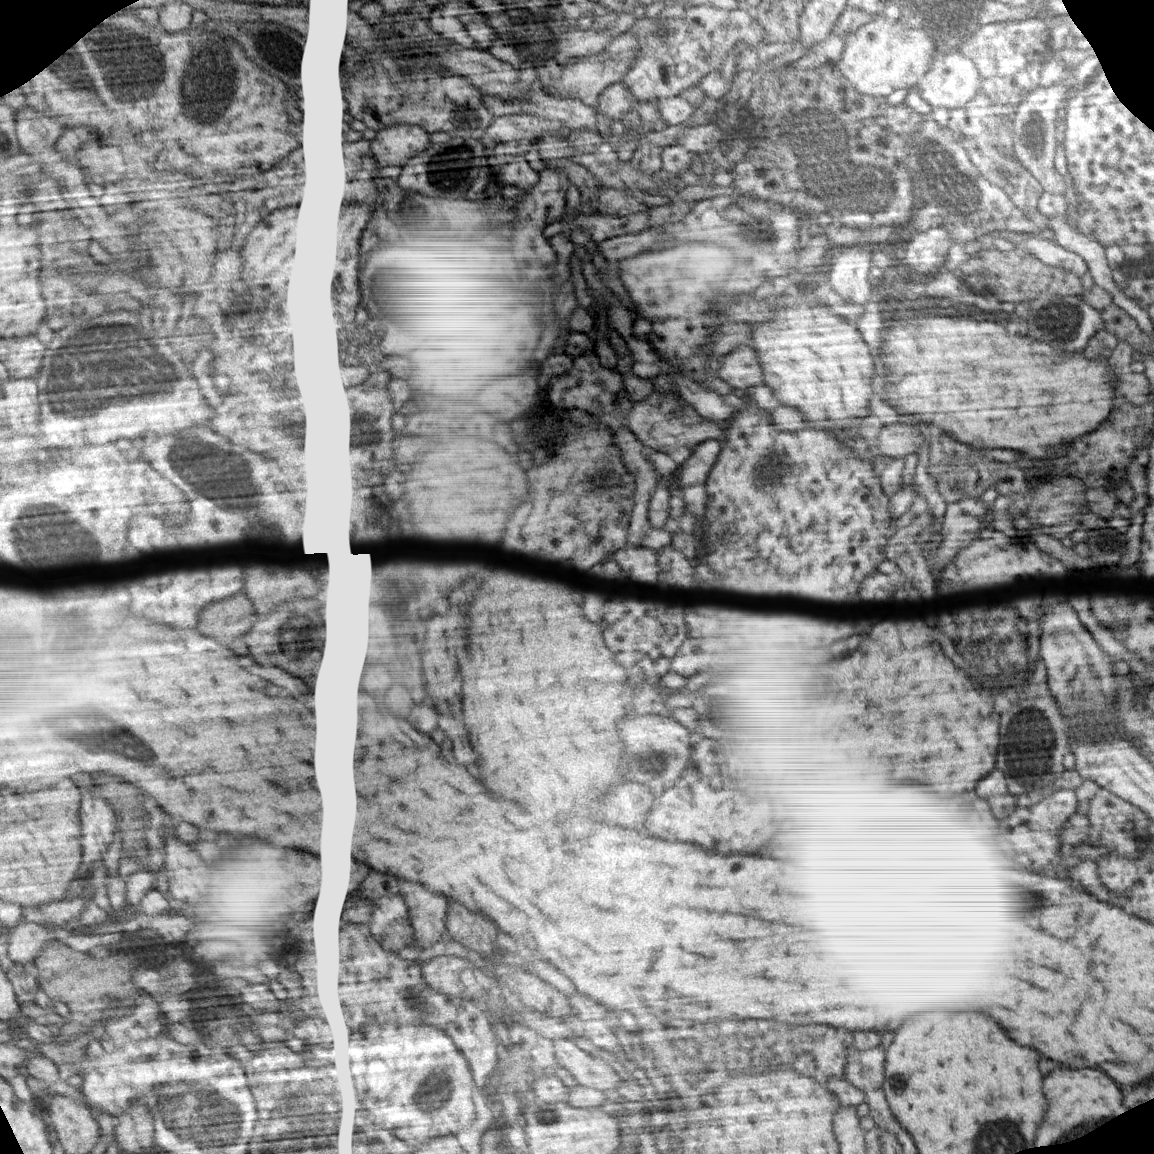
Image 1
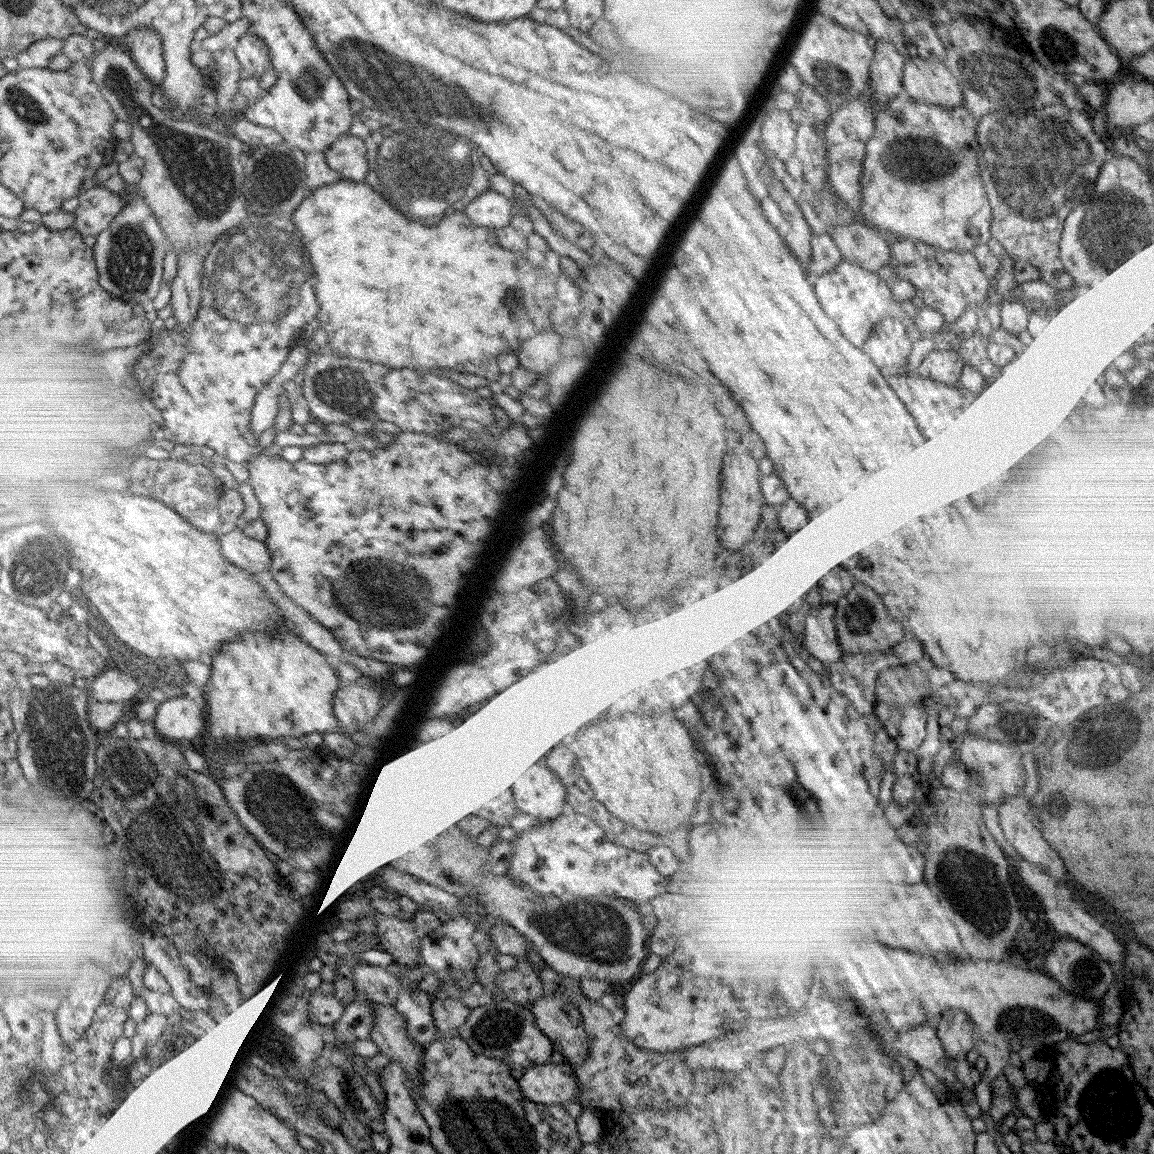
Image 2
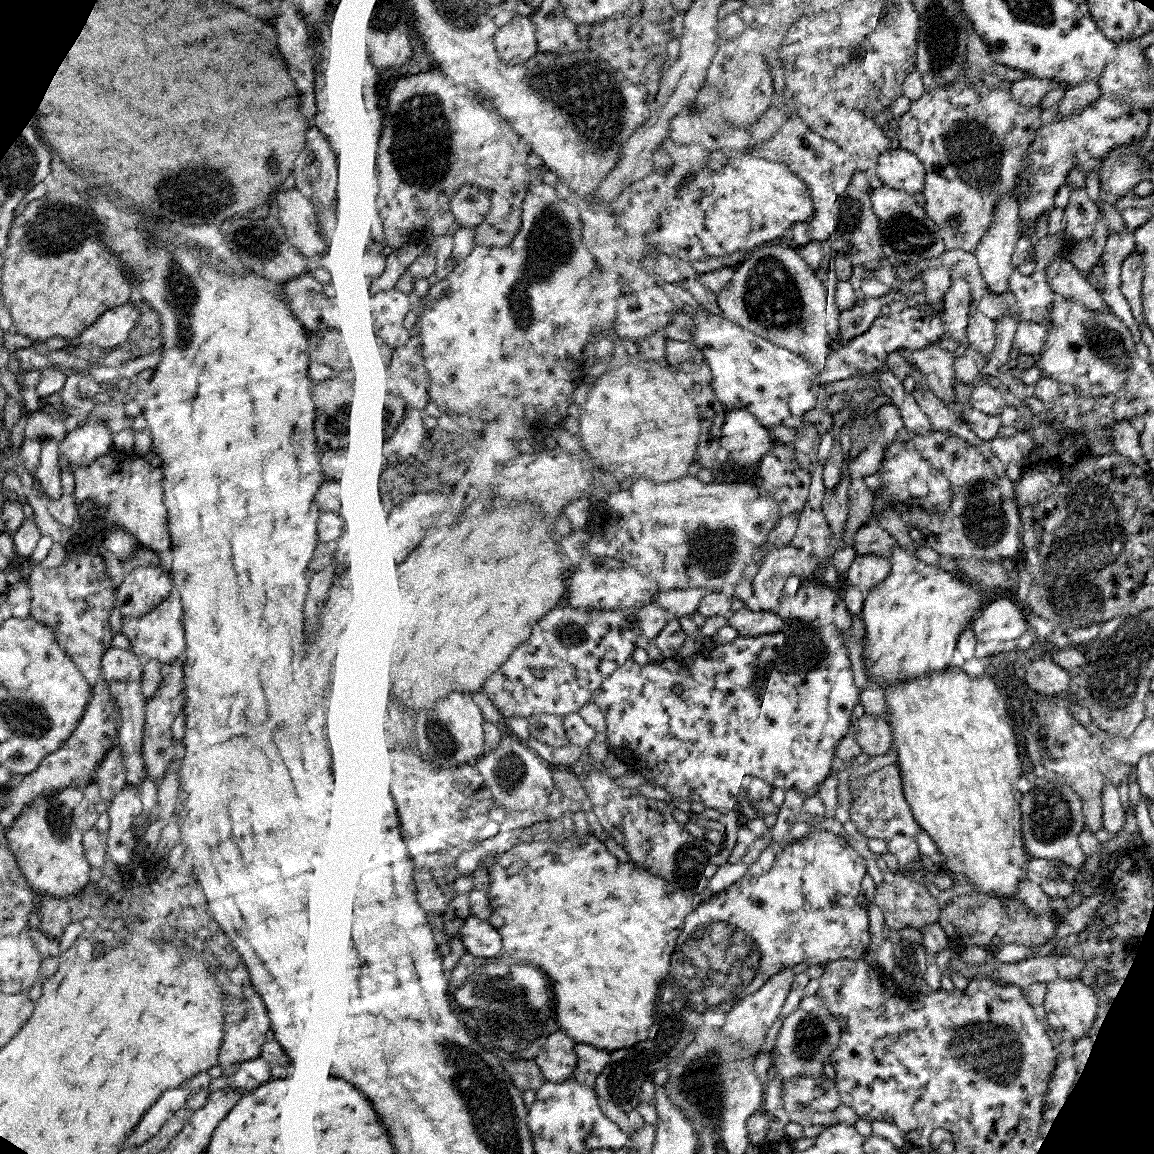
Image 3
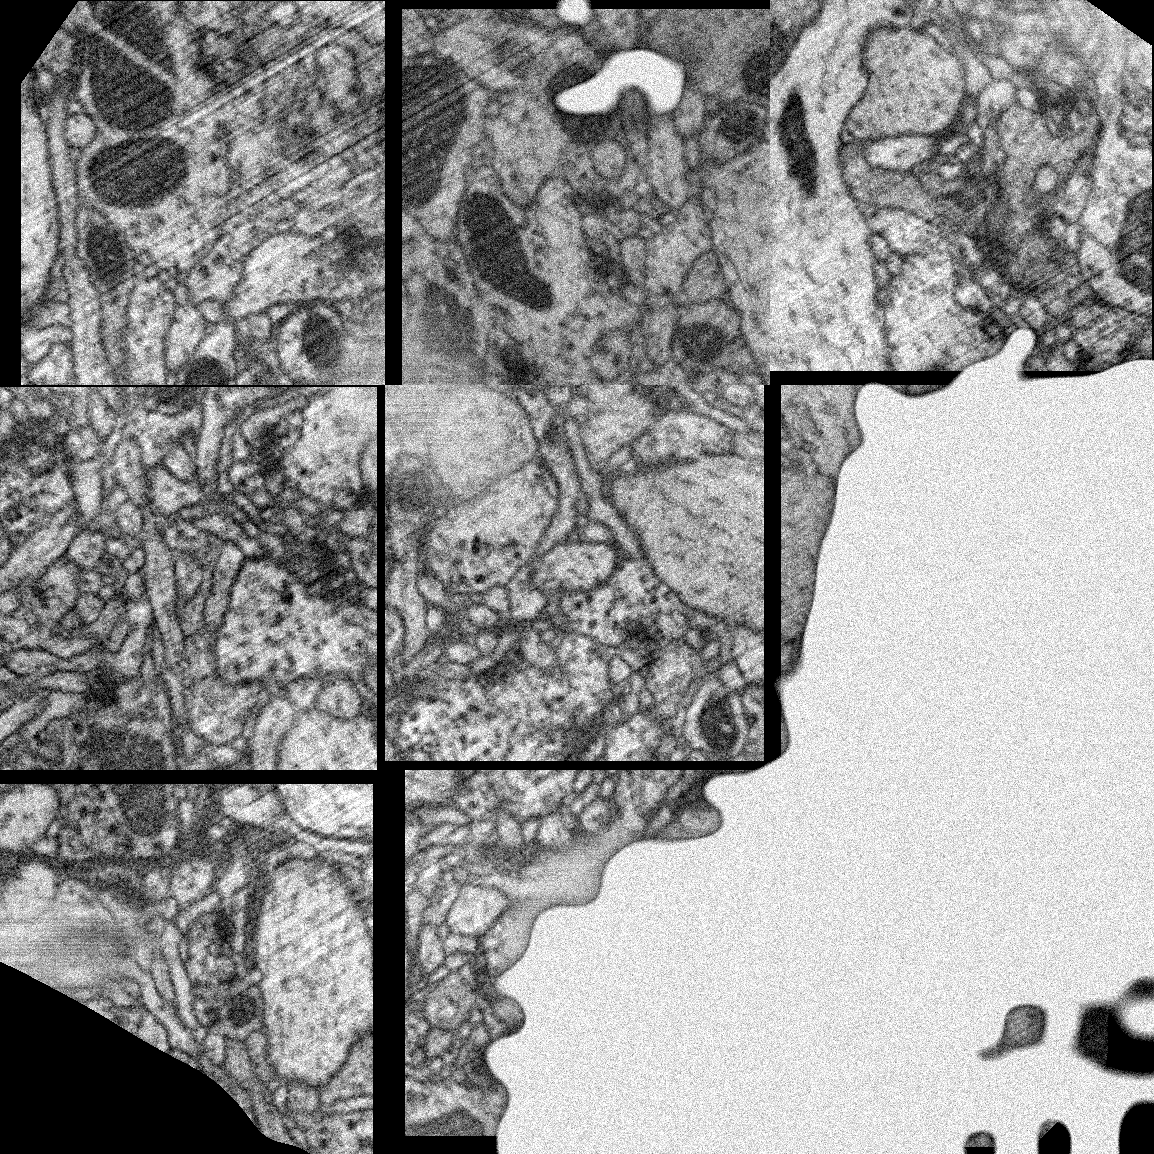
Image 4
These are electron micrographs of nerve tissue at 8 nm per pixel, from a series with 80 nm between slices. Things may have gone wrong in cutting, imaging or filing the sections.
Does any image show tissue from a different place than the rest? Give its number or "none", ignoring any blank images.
none

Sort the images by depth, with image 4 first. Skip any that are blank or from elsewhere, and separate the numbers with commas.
4, 1, 3, 2

